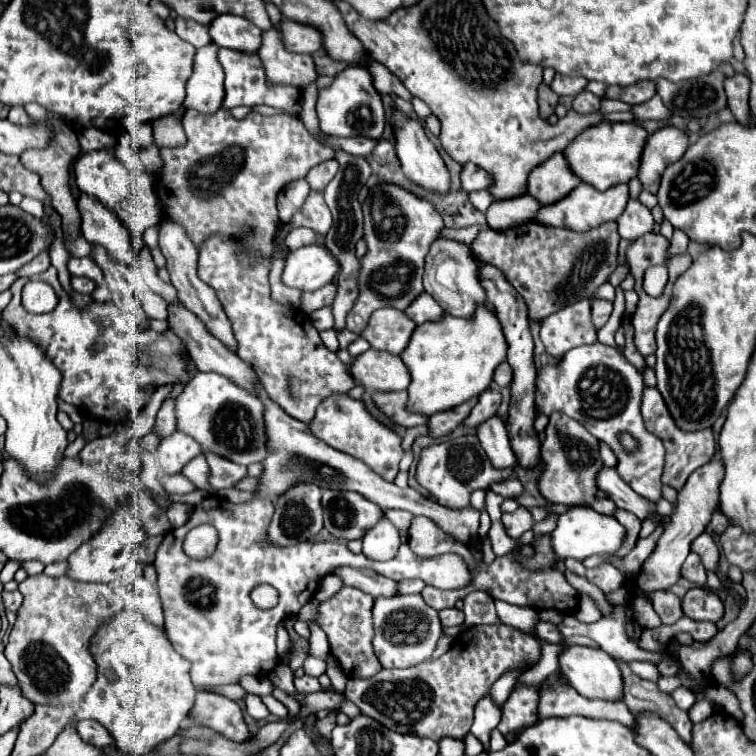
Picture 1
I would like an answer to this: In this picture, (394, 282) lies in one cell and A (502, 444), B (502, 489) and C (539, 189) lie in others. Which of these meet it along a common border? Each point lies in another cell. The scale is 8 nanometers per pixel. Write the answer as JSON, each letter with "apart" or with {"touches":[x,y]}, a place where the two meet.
{"A":"apart","B":"apart","C":"apart"}

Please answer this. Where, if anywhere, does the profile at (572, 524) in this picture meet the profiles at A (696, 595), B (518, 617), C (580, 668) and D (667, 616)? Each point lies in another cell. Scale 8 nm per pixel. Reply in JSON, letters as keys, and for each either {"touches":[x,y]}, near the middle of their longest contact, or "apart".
{"A":"apart","B":"apart","C":"apart","D":"apart"}

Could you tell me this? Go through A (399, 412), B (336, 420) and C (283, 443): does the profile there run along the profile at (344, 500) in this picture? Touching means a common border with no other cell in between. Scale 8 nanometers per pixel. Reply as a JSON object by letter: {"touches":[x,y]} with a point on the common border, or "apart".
{"A":"apart","B":"apart","C":{"touches":[358,493]}}

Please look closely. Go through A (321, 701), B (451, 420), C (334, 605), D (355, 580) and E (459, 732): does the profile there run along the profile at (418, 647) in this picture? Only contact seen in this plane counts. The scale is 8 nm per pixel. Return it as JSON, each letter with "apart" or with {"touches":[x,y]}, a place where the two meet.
{"A":"apart","B":"apart","C":{"touches":[373,635]},"D":{"touches":[385,596]},"E":{"touches":[406,667]}}

